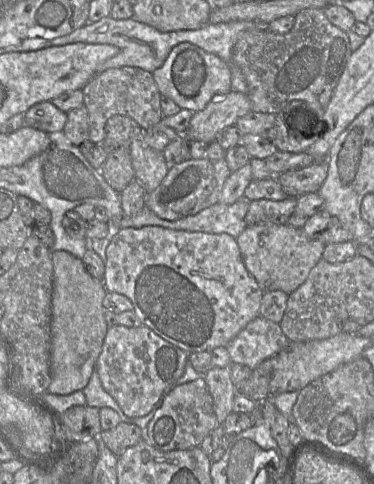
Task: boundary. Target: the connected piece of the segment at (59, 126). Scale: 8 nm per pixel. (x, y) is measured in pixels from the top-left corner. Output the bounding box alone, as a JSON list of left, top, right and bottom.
[23,101,67,136]

